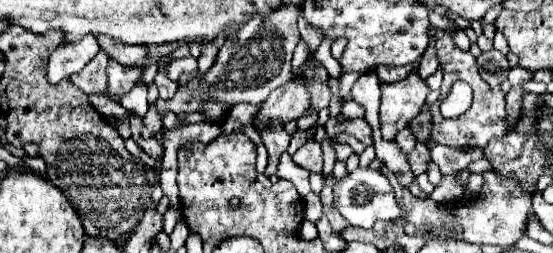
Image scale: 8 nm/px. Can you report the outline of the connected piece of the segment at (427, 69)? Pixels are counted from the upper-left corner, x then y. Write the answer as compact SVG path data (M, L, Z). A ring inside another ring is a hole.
M429 44L427 52L421 56L421 62L419 62L417 74L419 74L419 78L427 80L431 74L435 74L437 68L439 68L439 64L437 64L437 56L435 56L435 48L433 48L433 44Z

